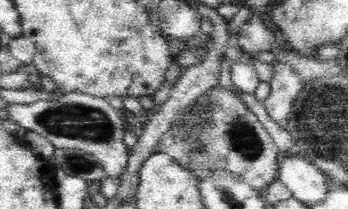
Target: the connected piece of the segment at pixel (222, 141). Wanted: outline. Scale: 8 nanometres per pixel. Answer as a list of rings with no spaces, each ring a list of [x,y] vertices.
[[[216,85],[196,99],[195,103],[198,106],[196,112],[204,112],[206,121],[185,123],[183,119],[175,118],[170,123],[170,129],[158,141],[156,151],[167,153],[191,172],[228,171],[260,192],[277,181],[282,155],[268,130],[238,96],[223,86]]]

